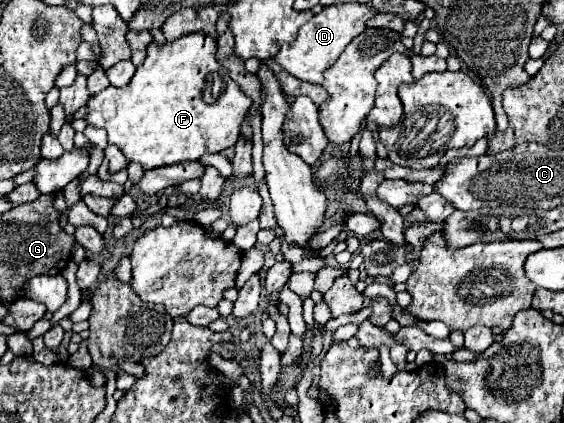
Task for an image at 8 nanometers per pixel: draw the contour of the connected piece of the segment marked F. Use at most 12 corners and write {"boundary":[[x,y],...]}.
{"boundary":[[204,33],[88,99],[146,171],[232,147],[252,99]]}

